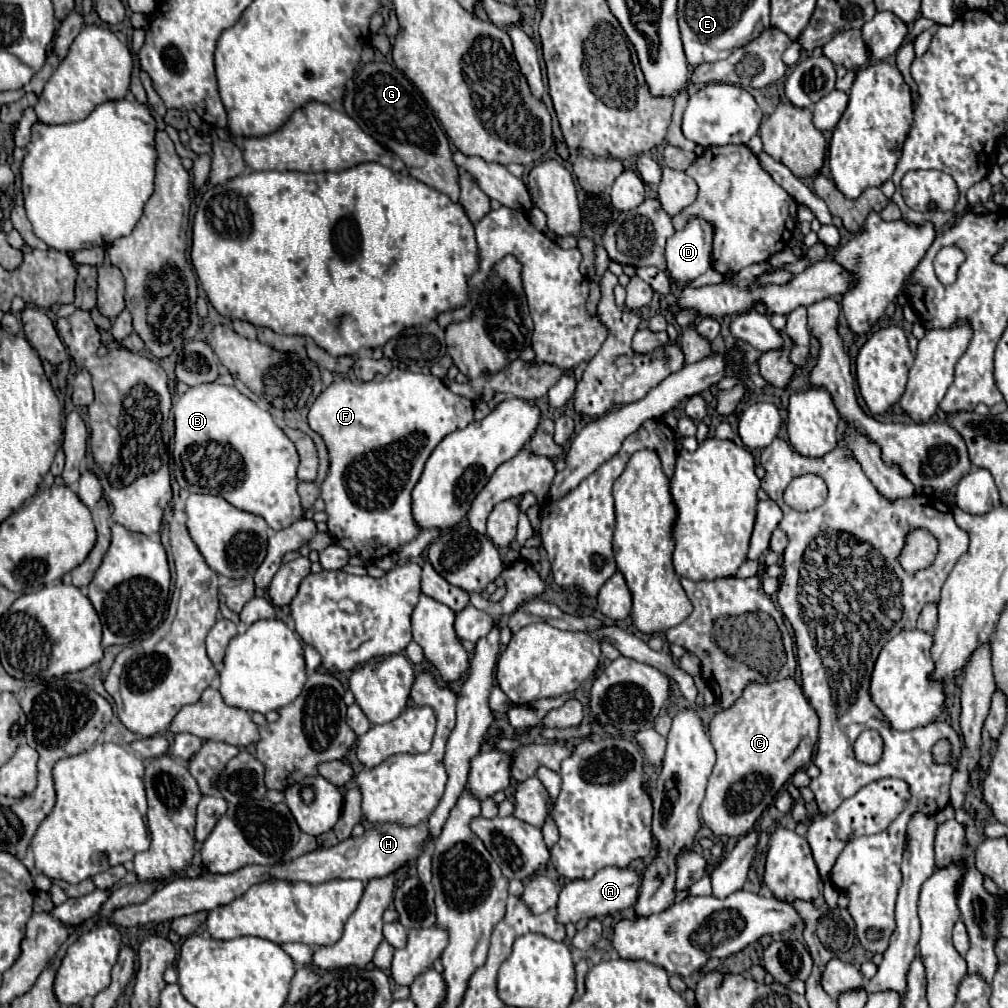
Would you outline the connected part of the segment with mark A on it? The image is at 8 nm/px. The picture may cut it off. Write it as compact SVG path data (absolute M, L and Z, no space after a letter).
M608 866L598 870L598 874L594 874L594 878L590 880L572 880L568 882L558 898L558 922L568 924L568 922L578 922L582 918L604 918L608 914L618 914L630 906L634 906L634 902L638 900L640 894L640 884L642 884L642 874L644 870L636 868L636 866L626 866L626 868L616 868L616 866Z

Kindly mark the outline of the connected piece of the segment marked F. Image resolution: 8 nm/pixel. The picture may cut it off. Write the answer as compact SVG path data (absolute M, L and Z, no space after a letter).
M392 368L380 382L336 380L316 398L308 412L310 428L320 434L330 454L330 470L322 482L322 500L326 502L328 530L336 544L352 556L374 560L412 542L422 528L412 516L412 488L420 480L424 464L438 442L460 428L466 428L474 416L474 402L452 394L440 378L432 374L414 374Z

